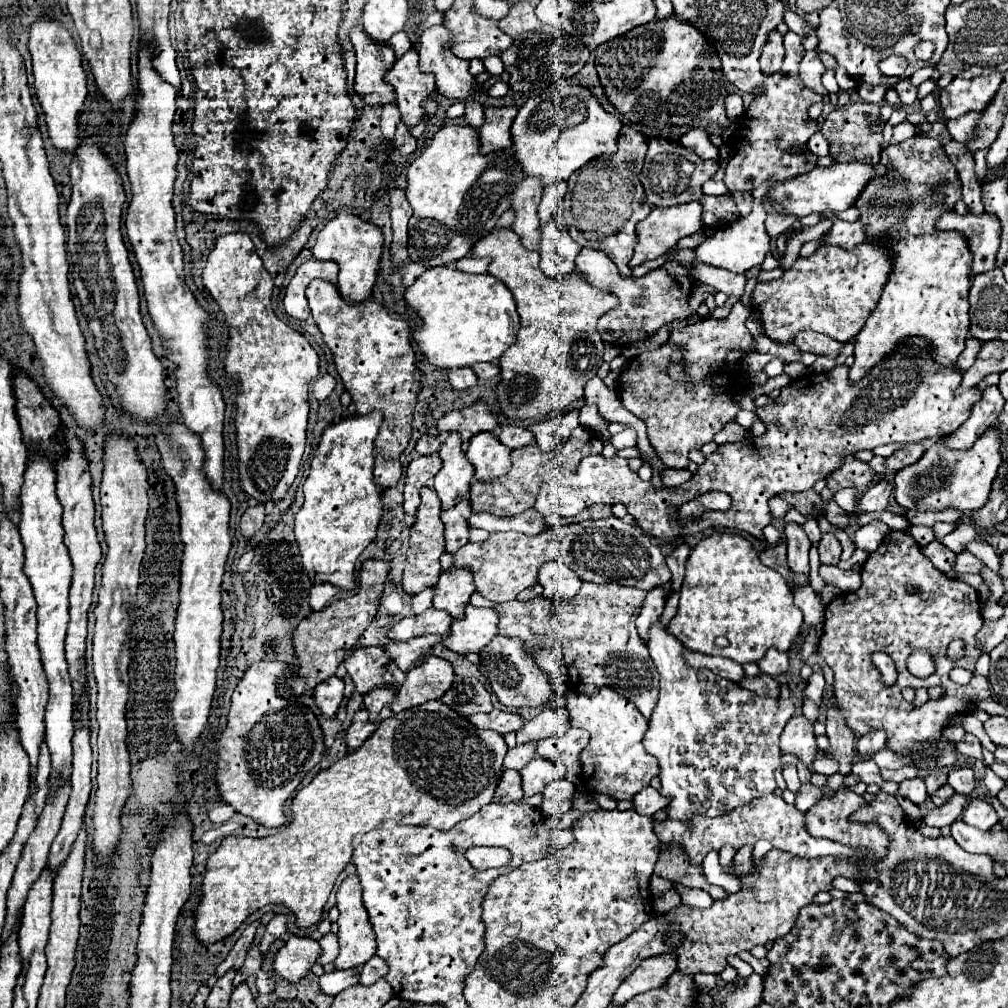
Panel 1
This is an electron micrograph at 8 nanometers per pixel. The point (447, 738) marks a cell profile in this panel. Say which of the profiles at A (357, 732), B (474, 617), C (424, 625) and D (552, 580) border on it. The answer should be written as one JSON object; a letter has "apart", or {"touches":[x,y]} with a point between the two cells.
{"A":{"touches":[366,738]},"B":"apart","C":"apart","D":"apart"}

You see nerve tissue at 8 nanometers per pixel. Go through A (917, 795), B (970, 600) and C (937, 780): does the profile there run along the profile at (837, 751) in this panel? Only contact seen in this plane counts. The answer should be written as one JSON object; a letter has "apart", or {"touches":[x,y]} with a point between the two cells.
{"A":"apart","B":{"touches":[844,718]},"C":"apart"}

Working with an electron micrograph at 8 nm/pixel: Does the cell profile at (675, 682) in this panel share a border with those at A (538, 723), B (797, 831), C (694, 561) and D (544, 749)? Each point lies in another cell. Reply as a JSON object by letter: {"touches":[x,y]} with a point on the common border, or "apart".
{"A":"apart","B":{"touches":[721,813]},"C":{"touches":[676,637]},"D":"apart"}

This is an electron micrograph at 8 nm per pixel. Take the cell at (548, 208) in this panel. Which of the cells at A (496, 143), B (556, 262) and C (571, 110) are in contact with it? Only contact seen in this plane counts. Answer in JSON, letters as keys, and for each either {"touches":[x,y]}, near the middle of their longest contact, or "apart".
{"A":"apart","B":{"touches":[548,220]},"C":{"touches":[555,181]}}

